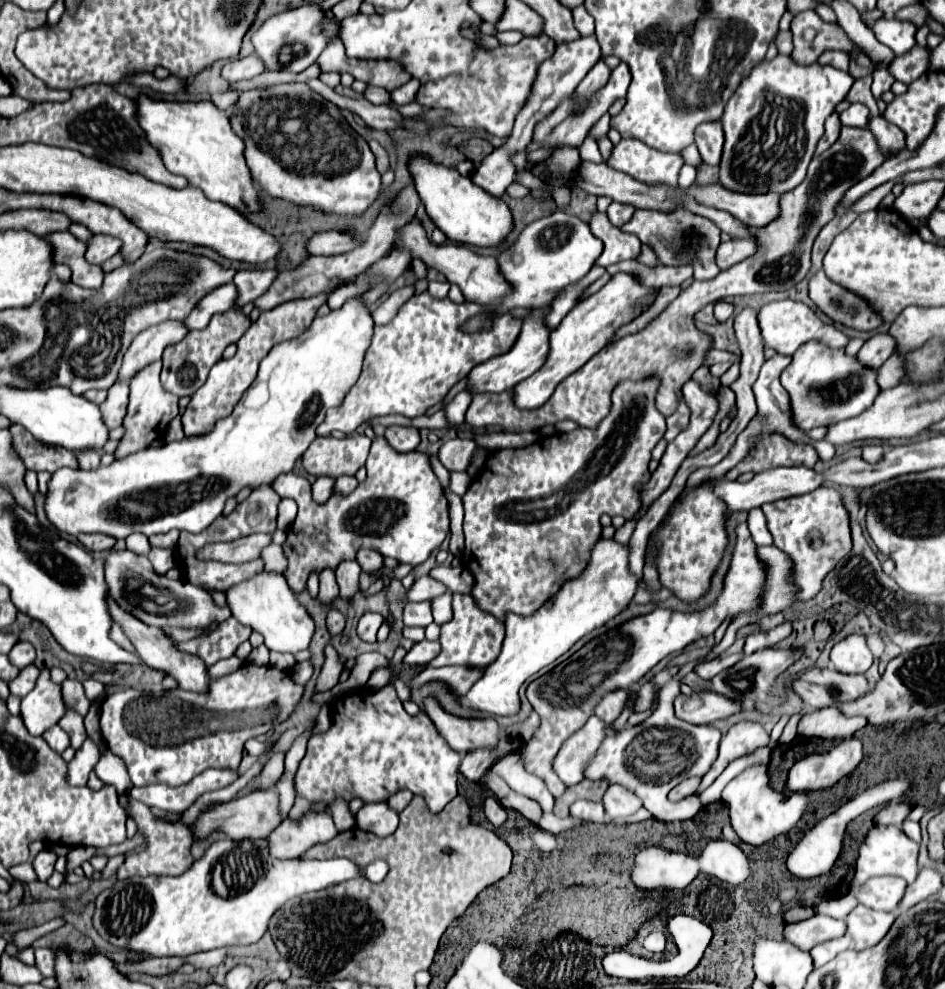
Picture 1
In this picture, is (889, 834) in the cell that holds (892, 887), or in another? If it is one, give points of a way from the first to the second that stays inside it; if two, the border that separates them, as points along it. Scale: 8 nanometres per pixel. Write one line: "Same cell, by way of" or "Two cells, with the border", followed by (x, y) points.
Two cells, with the border (855, 890), (866, 883), (868, 879), (877, 876), (896, 876), (904, 879), (907, 884)

